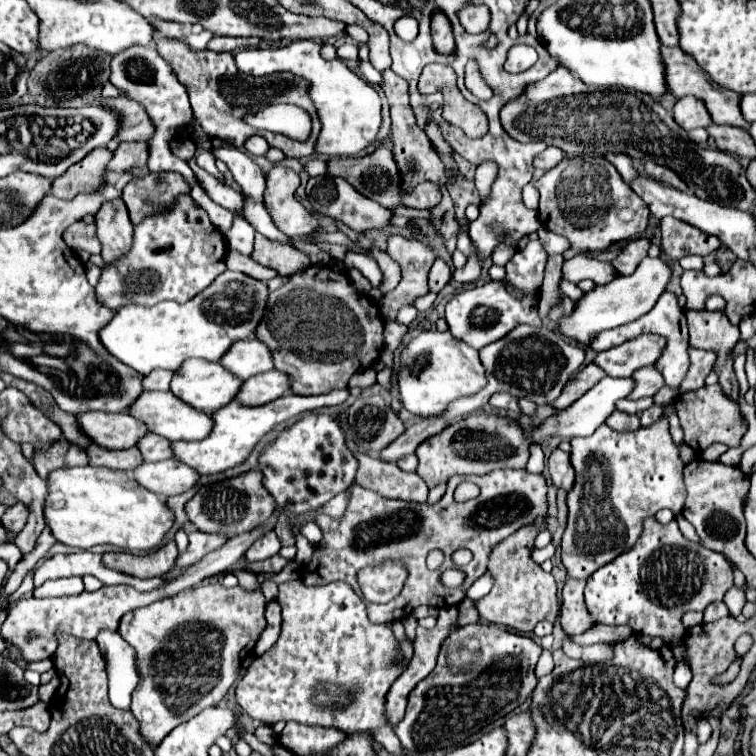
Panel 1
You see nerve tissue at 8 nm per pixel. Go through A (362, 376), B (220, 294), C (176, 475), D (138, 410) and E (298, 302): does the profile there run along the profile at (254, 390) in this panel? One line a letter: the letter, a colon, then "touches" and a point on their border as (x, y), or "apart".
A: apart
B: apart
C: apart
D: apart
E: touches (285, 374)

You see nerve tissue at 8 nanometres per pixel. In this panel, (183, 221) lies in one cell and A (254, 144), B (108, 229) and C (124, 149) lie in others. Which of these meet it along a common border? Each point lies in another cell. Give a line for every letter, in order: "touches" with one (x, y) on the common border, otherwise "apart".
A: apart
B: touches (127, 251)
C: apart

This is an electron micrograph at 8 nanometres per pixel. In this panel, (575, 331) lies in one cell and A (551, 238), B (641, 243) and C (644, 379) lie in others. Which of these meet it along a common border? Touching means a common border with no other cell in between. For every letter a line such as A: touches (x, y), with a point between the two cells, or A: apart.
A: apart
B: touches (634, 270)
C: apart

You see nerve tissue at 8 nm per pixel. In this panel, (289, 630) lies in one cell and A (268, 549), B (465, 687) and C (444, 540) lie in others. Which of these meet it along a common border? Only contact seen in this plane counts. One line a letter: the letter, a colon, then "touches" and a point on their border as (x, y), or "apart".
A: apart
B: touches (397, 738)
C: touches (328, 582)

